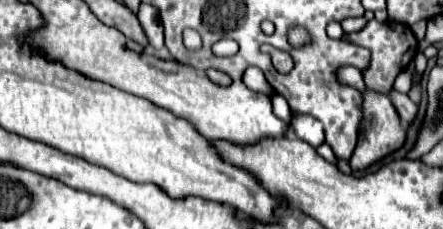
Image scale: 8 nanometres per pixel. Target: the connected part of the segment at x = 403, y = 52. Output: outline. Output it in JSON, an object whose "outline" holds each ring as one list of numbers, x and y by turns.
{"outline":[[373,19,361,31,345,35,345,39,371,51,371,63,363,71,363,81,365,81,367,87,371,87,375,91,383,91,383,93,387,93,393,87,393,81,395,81,397,73,401,73,417,53,417,39,415,39,413,31,407,25,395,23,395,21,379,23,379,21]]}

